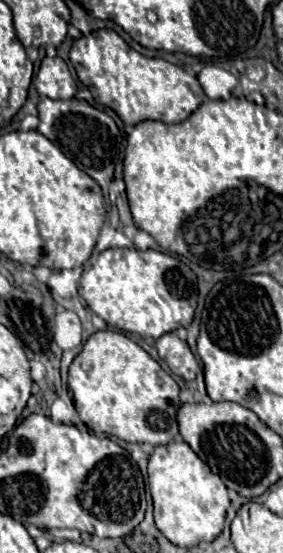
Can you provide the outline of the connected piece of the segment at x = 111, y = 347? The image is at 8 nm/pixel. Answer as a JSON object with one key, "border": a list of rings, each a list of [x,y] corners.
{"border":[[[104,330],[92,334],[82,352],[74,358],[70,364],[68,372],[68,386],[72,388],[74,394],[74,406],[80,414],[80,420],[92,430],[94,434],[106,434],[106,436],[116,436],[126,442],[148,442],[154,446],[168,444],[176,434],[178,434],[178,424],[176,424],[176,412],[180,408],[180,388],[176,380],[154,360],[150,358],[136,342],[126,338],[120,332]]]}

